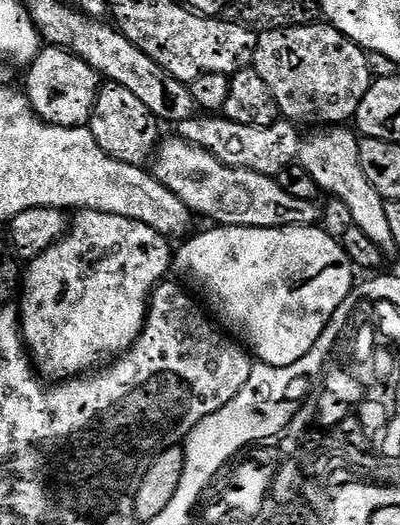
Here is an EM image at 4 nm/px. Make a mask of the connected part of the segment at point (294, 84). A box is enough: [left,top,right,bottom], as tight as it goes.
[253,24,373,128]

